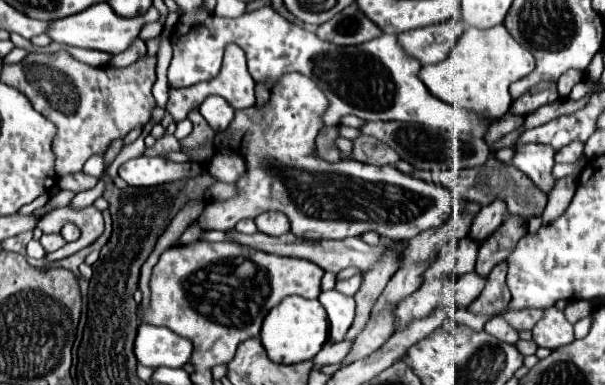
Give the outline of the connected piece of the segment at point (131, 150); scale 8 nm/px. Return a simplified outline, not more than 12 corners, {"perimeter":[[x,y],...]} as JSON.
{"perimeter":[[150,120],[141,135],[125,146],[106,169],[111,181],[118,169],[129,159],[143,155],[145,138],[154,121]]}

